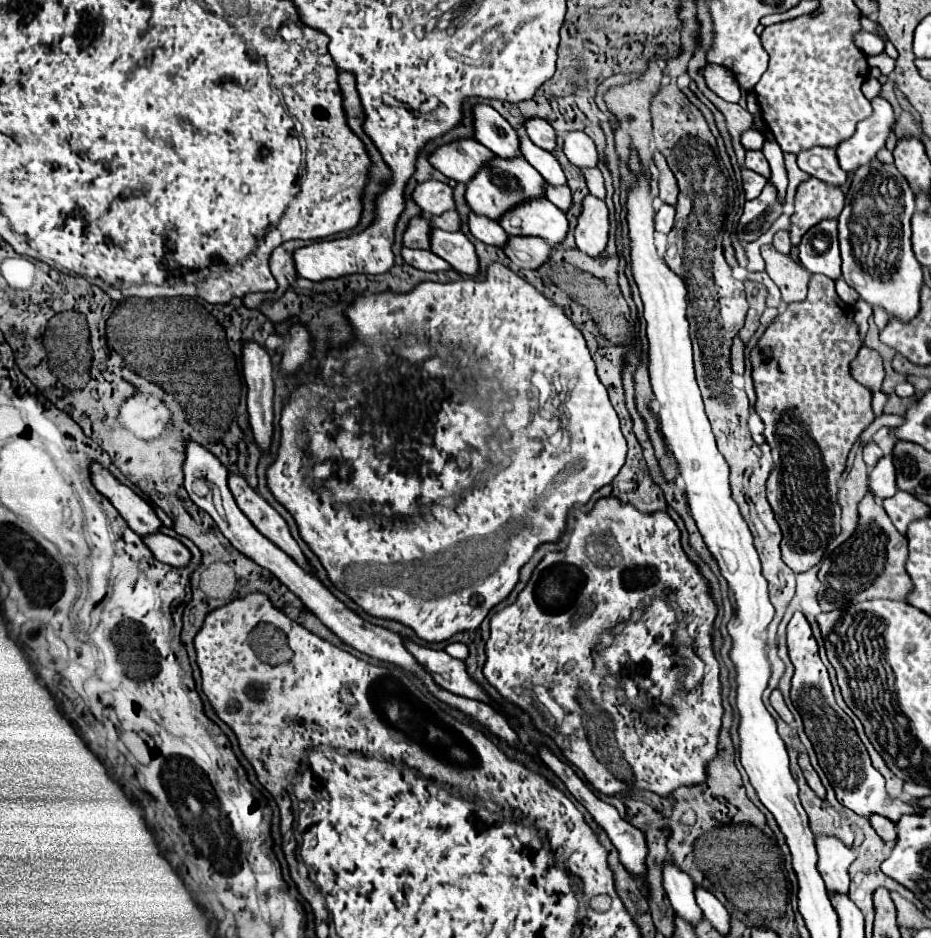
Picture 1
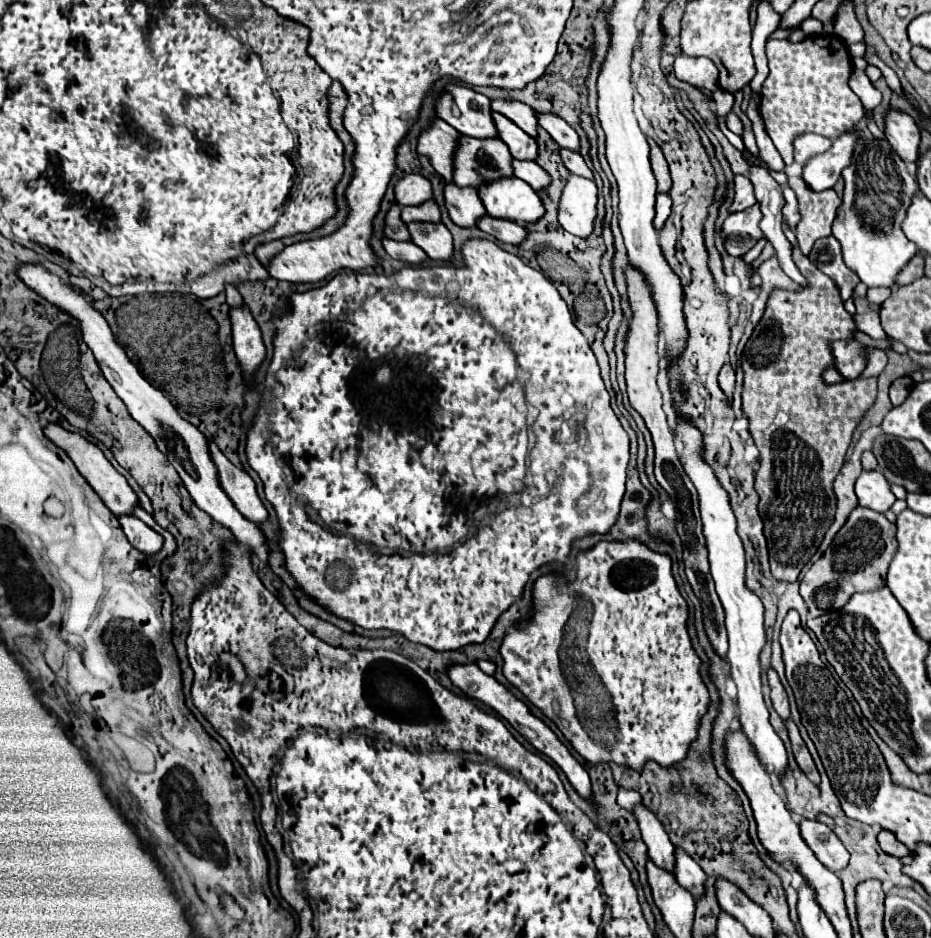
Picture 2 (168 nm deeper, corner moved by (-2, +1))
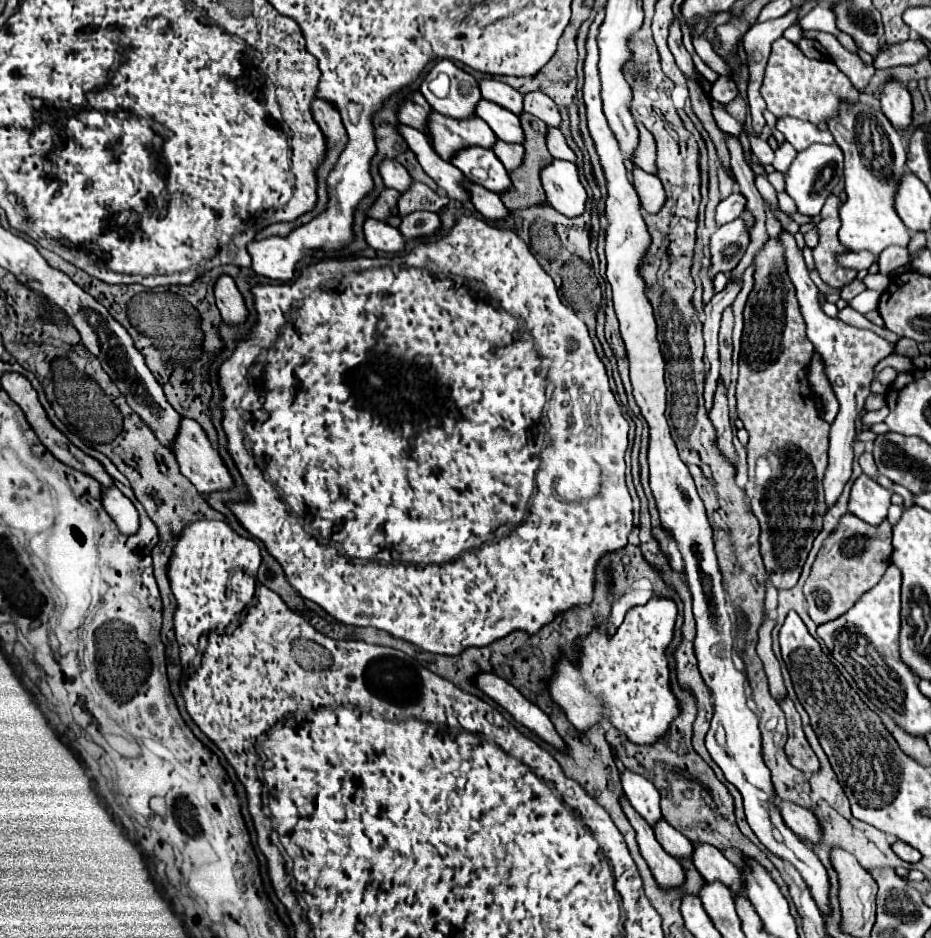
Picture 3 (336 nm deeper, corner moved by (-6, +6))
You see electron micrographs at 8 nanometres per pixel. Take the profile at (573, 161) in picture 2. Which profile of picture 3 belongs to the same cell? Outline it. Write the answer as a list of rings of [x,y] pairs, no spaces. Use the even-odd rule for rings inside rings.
[[[547,126],[547,136],[545,136],[545,142],[547,142],[547,150],[553,158],[561,158],[561,160],[571,160],[575,162],[575,152],[567,146],[563,134],[553,128],[553,126]]]

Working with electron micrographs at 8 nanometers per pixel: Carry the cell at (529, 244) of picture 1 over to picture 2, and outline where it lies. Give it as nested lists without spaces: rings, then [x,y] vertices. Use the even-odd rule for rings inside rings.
[[[489,215],[479,219],[477,227],[483,233],[495,237],[497,241],[507,243],[507,245],[515,245],[515,247],[519,247],[527,239],[527,235],[529,235],[529,231],[525,227],[521,227],[517,223],[511,223],[507,219],[491,219]]]

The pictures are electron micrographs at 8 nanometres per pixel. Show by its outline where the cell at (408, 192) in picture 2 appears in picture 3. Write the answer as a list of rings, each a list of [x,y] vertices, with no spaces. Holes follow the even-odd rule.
[[[383,160],[379,164],[379,174],[383,178],[383,184],[387,188],[395,188],[397,192],[407,190],[407,186],[411,186],[411,182],[413,182],[409,172],[397,160]]]

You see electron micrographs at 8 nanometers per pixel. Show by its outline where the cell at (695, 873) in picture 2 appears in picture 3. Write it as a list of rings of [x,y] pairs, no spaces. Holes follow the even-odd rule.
[[[661,818],[655,826],[653,826],[655,838],[659,840],[659,844],[675,858],[689,858],[691,856],[691,842],[679,832],[675,830],[671,824],[667,824],[665,818]]]

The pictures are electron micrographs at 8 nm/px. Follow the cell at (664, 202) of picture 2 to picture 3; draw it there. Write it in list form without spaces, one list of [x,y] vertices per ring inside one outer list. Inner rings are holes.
[[[631,168],[631,176],[633,176],[633,188],[639,196],[641,208],[645,212],[659,212],[663,202],[665,202],[665,190],[663,184],[659,182],[659,178],[655,174],[647,174],[641,168]]]

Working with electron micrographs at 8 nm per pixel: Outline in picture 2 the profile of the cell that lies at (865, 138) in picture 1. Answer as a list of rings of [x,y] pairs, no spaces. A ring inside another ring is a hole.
[[[863,131],[845,133],[839,139],[835,139],[827,153],[817,155],[815,159],[811,159],[811,163],[803,167],[803,179],[807,181],[807,185],[813,191],[831,189],[841,177],[841,171],[851,165],[853,149],[863,139],[865,139]]]

